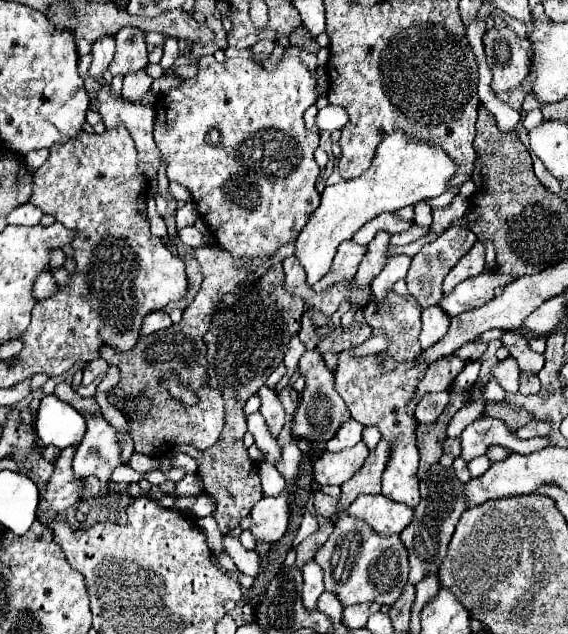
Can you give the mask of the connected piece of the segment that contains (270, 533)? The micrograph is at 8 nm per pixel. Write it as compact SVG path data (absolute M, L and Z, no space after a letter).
M284 490L280 496L262 498L256 506L252 506L250 532L256 538L256 544L258 542L274 544L284 536L290 518L286 500L288 500L288 492Z

